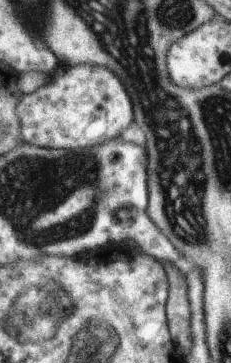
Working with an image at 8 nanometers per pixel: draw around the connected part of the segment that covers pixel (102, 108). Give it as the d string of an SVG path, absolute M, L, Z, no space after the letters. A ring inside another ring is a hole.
M60 62L41 87L20 99L17 115L24 140L46 148L88 148L120 136L134 120L135 106L123 80L110 67Z

